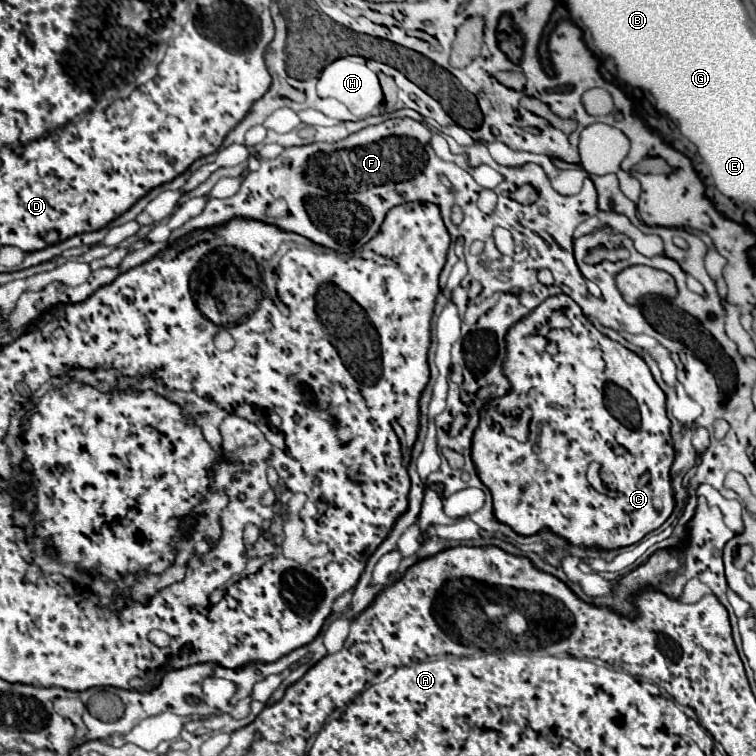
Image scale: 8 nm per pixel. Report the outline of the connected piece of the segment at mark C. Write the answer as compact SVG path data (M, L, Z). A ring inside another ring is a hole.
M567 294L547 298L525 318L517 320L509 328L505 342L507 356L503 360L503 374L509 380L511 390L503 398L499 398L499 404L503 404L503 410L507 410L507 414L515 414L529 404L533 410L533 418L529 424L531 434L527 442L505 436L503 428L497 422L479 424L473 434L471 460L481 482L491 490L495 518L501 524L511 526L521 536L533 536L541 530L549 530L579 548L607 552L641 542L649 532L657 530L675 510L675 494L671 488L671 466L675 460L675 448L671 440L671 420L667 416L667 398L655 382L645 360L623 344L601 334L593 326L593 322L581 312L579 304L573 302ZM563 310L575 312L569 326L565 326L567 330L557 330L555 318L561 318ZM607 382L625 388L637 400L641 412L639 430L625 428L609 414L603 402L603 386ZM601 460L607 460L607 470L605 464L601 470L601 474L605 476L603 484L607 488L607 494L599 494L585 478L587 466ZM523 484L527 486L525 492L521 492Z

